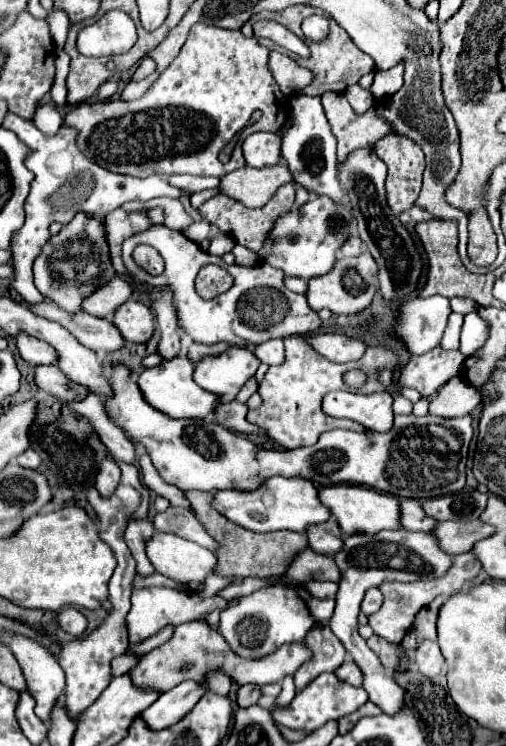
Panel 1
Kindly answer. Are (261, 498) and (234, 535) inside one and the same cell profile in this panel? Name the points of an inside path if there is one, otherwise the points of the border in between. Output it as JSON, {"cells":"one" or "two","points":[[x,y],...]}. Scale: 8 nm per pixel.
{"cells":"two","points":[[216,491],[212,501],[213,508],[223,516],[226,516],[231,522],[247,530],[258,533],[279,530],[305,533]]}

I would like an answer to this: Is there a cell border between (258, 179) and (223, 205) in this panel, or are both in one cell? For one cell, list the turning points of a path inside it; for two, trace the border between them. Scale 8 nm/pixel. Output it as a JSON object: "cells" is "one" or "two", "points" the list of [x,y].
{"cells":"two","points":[[220,193],[225,193],[227,196],[244,204],[247,208],[255,210],[263,208],[275,196],[281,186],[292,184],[297,188]]}

